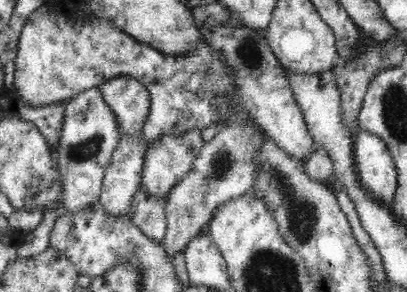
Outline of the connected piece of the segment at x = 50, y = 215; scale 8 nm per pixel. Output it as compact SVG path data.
M47 210L45 214L42 214L42 220L37 228L25 234L24 243L17 249L19 259L37 256L50 247L51 232L58 218L56 210Z

